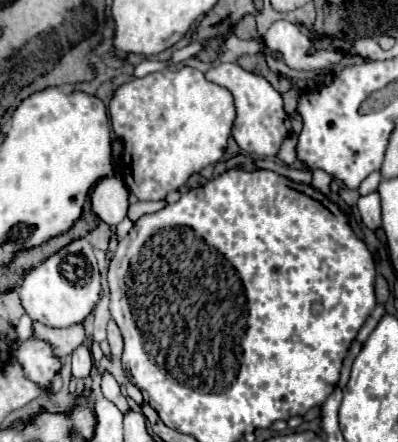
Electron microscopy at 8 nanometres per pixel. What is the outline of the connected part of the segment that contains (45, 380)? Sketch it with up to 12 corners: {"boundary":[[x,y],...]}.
{"boundary":[[38,337],[18,341],[24,377],[50,389],[64,359]]}

